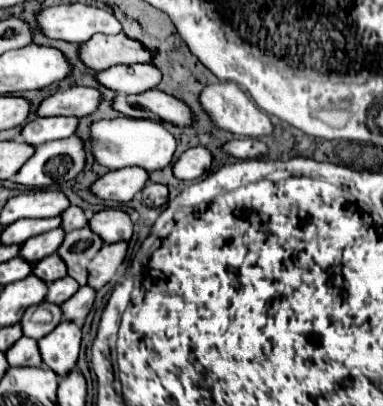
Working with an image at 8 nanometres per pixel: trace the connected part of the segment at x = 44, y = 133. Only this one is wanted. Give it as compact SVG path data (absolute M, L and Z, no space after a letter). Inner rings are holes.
M60 115L36 117L24 125L22 137L26 143L38 147L40 143L46 143L46 141L70 137L76 131L78 123L80 123L78 117L60 117Z

